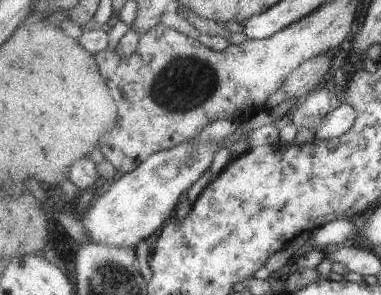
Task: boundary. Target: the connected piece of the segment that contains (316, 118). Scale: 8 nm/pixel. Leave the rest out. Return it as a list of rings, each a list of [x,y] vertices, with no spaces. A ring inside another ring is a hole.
[[[322,86],[306,100],[303,105],[295,107],[290,114],[290,119],[296,126],[312,126],[318,130],[322,126],[322,120],[336,108],[340,108],[344,102],[341,94],[333,93],[327,87]]]

